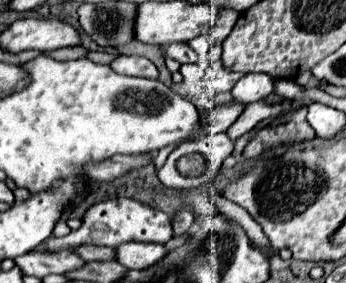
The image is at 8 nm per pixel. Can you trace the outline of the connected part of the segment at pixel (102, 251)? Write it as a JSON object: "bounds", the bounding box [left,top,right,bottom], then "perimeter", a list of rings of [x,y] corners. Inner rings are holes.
{"bounds":[77,246,115,260],"perimeter":[[[81,246],[77,250],[77,256],[81,256],[83,260],[115,260],[115,250],[113,248],[107,248],[107,246]]]}

